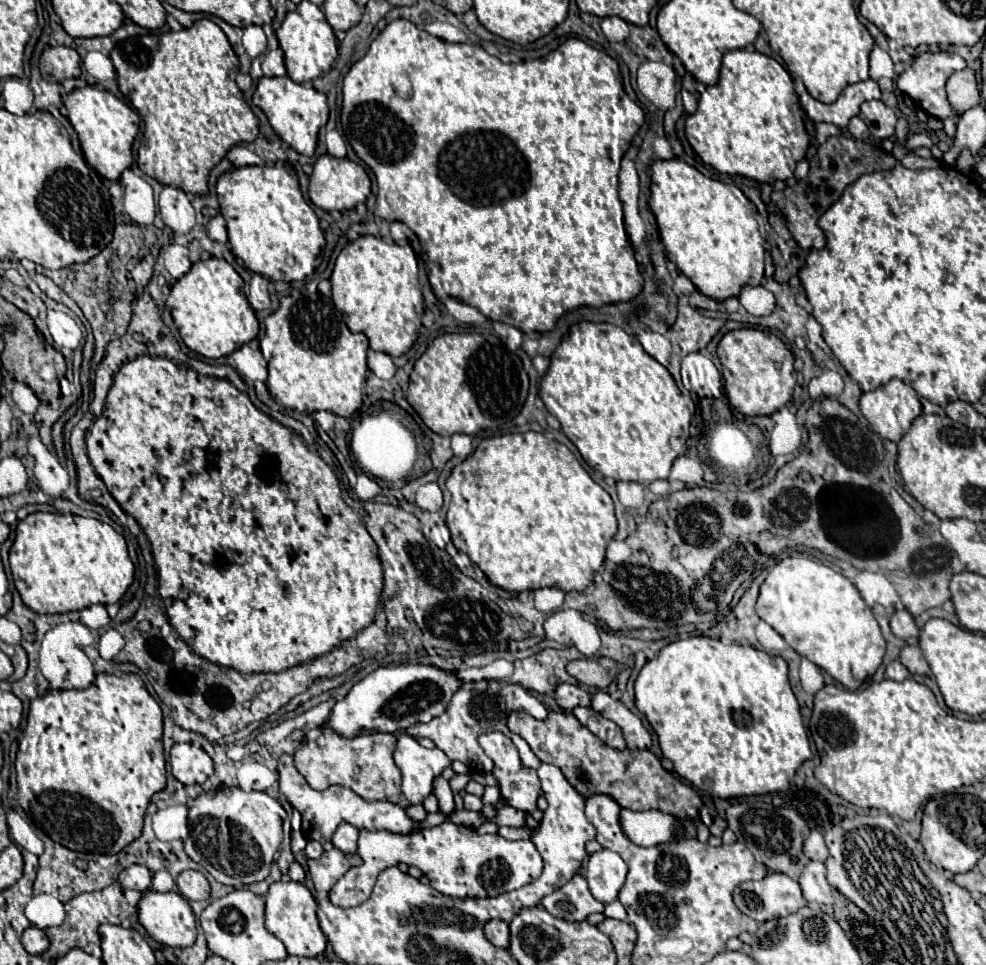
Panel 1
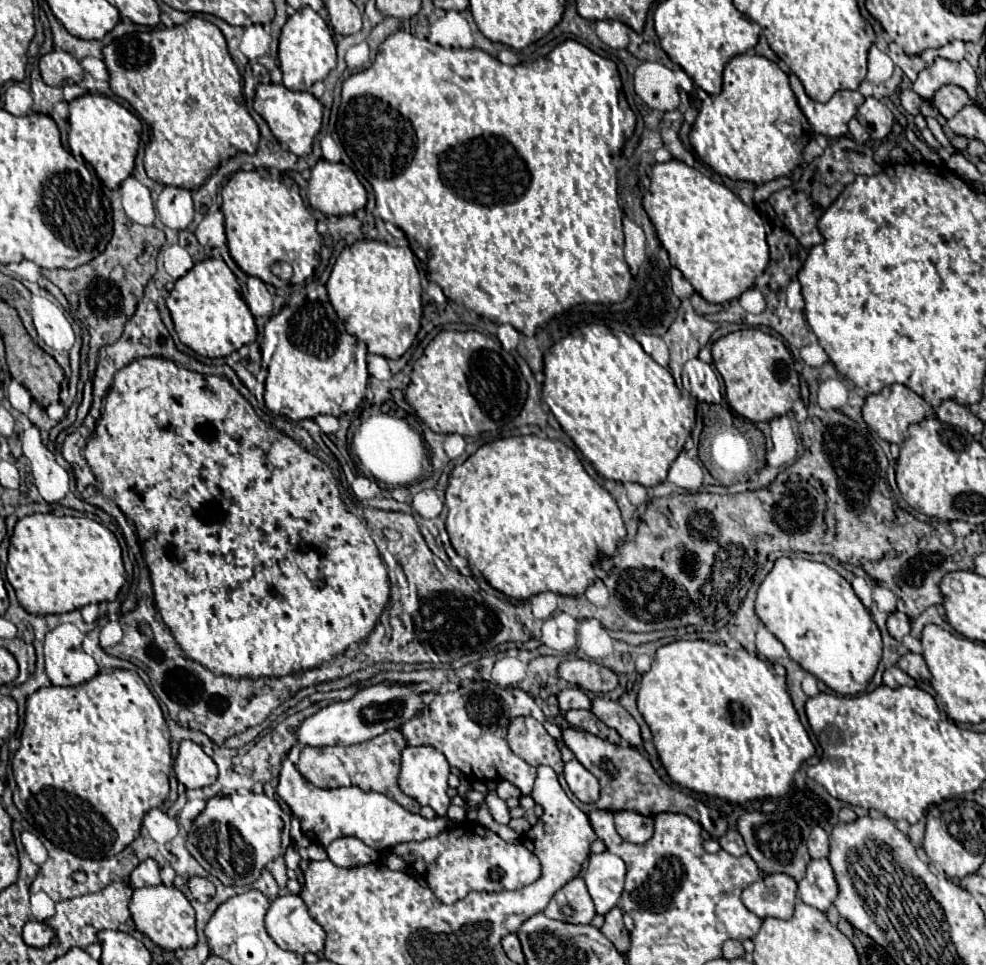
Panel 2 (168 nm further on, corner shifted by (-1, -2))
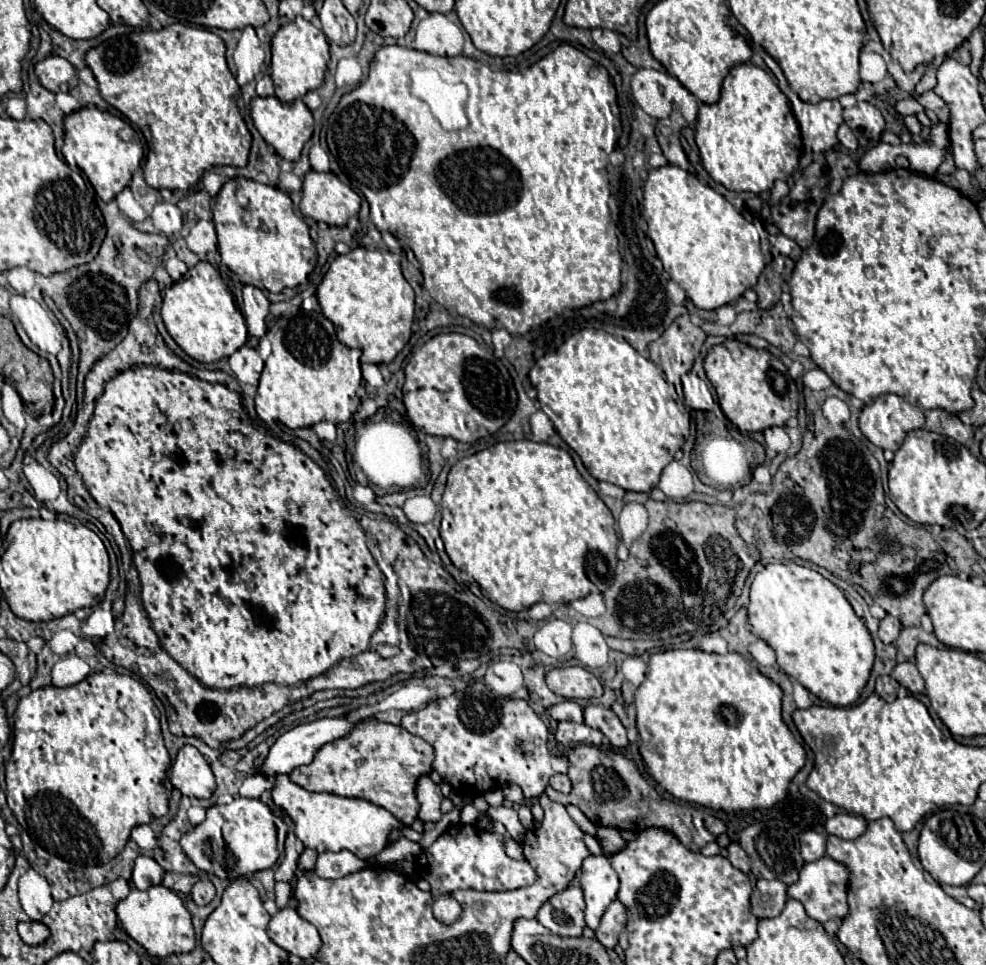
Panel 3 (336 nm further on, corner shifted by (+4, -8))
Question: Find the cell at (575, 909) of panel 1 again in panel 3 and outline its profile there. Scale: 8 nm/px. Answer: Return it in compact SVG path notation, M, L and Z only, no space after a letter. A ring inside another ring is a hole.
M569 886L563 892L555 894L549 898L539 914L537 920L549 928L553 934L559 936L581 936L585 928L585 918L583 918L585 902L583 902L583 890Z

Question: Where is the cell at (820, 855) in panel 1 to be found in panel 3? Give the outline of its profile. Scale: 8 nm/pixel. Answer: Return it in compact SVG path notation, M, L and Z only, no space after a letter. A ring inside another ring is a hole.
M807 830L801 834L801 854L803 854L803 860L805 862L813 862L813 860L819 860L821 856L825 856L825 836L813 832L813 830Z

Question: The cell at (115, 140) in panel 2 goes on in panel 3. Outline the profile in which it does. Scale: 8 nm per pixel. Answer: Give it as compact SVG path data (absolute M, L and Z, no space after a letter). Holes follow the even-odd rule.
M81 108L65 116L64 132L63 156L64 152L75 152L77 166L85 172L103 202L113 200L125 186L129 186L133 172L141 164L143 148L139 142L133 142L135 132L123 118L97 108Z

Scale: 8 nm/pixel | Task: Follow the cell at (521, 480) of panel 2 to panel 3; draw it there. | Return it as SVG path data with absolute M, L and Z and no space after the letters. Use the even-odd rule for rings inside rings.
M533 440L497 443L495 446L473 454L473 456L467 456L467 458L459 460L451 468L449 478L447 478L447 486L445 486L443 500L441 500L441 516L443 516L443 520L441 520L441 538L443 538L445 552L449 554L451 562L457 568L465 570L469 576L473 576L473 580L479 584L483 596L487 596L491 602L495 602L501 608L511 610L511 612L521 612L521 610L525 610L525 608L529 608L529 606L533 606L537 602L569 604L569 602L573 602L577 598L587 596L589 592L595 592L597 586L585 574L587 556L593 550L593 558L603 556L601 560L607 560L607 558L615 560L615 550L617 550L617 544L619 544L619 538L617 538L617 532L615 532L615 518L613 518L611 510L605 506L605 502L597 496L597 492L577 472L569 452L565 452L565 450L557 448L557 446L551 446L551 444L545 444L545 442L534 442Z

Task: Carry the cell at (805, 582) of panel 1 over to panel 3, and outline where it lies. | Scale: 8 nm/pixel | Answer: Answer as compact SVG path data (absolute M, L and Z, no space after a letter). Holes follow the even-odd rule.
M795 562L767 564L753 580L747 610L751 632L775 650L787 676L833 706L857 702L869 680L875 648L867 626L831 580Z

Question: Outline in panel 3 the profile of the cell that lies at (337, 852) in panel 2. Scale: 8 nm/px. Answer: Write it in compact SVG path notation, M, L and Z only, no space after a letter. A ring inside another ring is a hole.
M327 850L327 852L319 854L315 872L321 878L343 878L343 876L359 872L363 868L367 868L367 862L357 858L353 852L349 852L349 850L331 852L331 850Z

